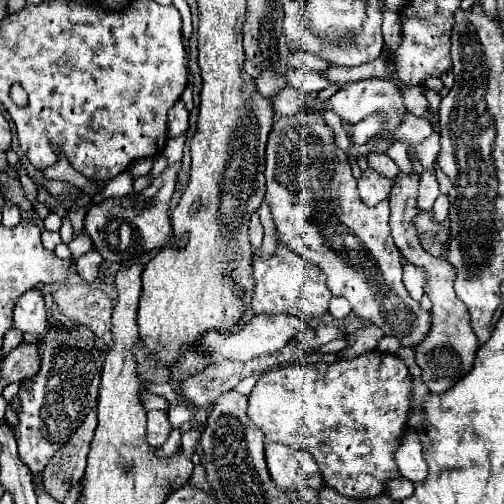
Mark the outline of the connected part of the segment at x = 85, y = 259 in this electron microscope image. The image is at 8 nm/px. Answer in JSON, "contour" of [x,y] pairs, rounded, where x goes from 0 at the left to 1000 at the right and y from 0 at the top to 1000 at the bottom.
{"contour":[[[181,494],[177,502],[169,502],[165,510],[157,510],[149,518],[149,530],[153,530],[153,542],[165,558],[173,562],[185,562],[192,554],[192,542],[196,542],[196,526],[204,522],[204,510],[192,494]]]}

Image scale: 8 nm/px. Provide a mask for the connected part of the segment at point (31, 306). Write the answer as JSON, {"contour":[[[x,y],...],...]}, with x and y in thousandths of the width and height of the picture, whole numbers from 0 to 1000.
{"contour":[[[73,573],[54,577],[42,585],[42,593],[30,605],[26,617],[26,653],[42,661],[73,661],[85,665],[93,657],[93,633],[89,633],[89,601]]]}

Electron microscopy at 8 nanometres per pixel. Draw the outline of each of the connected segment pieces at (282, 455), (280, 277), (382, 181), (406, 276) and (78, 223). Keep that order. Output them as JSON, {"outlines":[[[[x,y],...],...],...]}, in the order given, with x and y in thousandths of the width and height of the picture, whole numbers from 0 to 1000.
{"outlines":[[[[530,879],[526,883],[526,911],[538,938],[538,950],[558,970],[593,970],[593,966],[621,966],[637,970],[637,938],[609,895],[589,895],[585,887],[562,879]]],[[[550,466],[550,494],[534,514],[518,514],[514,498],[502,498],[502,542],[498,546],[506,554],[502,589],[494,601],[502,621],[562,617],[562,621],[589,625],[601,637],[617,637],[617,633],[645,625],[653,613],[657,577],[649,573],[641,538],[633,530],[609,522],[605,514],[597,514],[589,502],[573,498],[554,478],[554,466]]],[[[736,335],[720,339],[716,351],[712,351],[712,387],[716,387],[716,399],[728,411],[740,411],[752,399],[768,395],[772,391],[772,375],[776,375],[776,359],[764,355],[760,347],[736,339]]],[[[804,510],[796,514],[796,522],[800,522],[800,565],[819,585],[819,593],[831,597],[839,589],[839,569],[847,562],[847,538],[839,530],[812,522]]],[[[141,411],[137,419],[141,419],[137,435],[141,435],[141,442],[145,442],[145,470],[153,470],[153,466],[157,466],[157,458],[165,454],[165,427],[171,425],[171,417]]]]}

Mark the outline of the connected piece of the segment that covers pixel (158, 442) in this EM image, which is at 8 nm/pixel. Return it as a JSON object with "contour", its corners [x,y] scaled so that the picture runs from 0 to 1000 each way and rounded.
{"contour":[[[323,815],[292,819],[292,879],[300,887],[319,887],[331,875],[339,855],[343,855],[343,843],[335,839],[331,819]]]}

